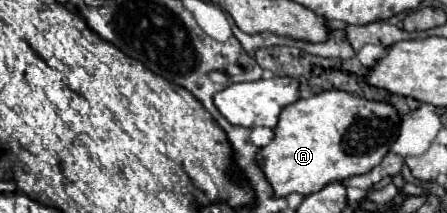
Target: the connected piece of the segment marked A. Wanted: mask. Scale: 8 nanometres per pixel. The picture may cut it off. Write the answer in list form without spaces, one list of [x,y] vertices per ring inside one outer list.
[[[322,91],[310,99],[298,99],[296,103],[284,107],[280,113],[280,121],[274,129],[274,139],[270,145],[262,147],[258,153],[258,163],[270,181],[276,197],[286,197],[290,193],[310,195],[320,191],[324,185],[332,181],[342,181],[352,175],[362,175],[380,165],[384,155],[390,151],[396,135],[400,133],[400,115],[392,103],[384,101],[368,101],[356,97],[346,91]]]

